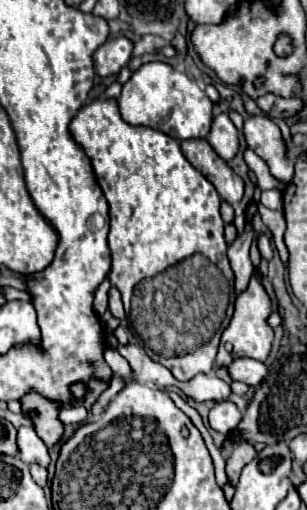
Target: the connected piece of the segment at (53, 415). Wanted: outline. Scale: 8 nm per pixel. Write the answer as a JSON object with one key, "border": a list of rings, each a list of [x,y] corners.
{"border":[[[27,394],[23,400],[23,414],[27,416],[29,412],[37,412],[33,416],[33,424],[35,424],[35,432],[37,436],[47,444],[53,446],[61,440],[63,434],[63,424],[59,422],[59,410],[61,404],[59,402],[51,402],[39,394]]]}

